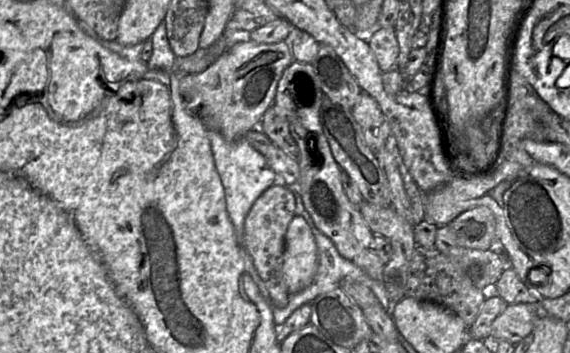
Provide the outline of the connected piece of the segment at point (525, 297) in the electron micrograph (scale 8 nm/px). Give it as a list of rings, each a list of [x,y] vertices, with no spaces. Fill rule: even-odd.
[[[512,267],[502,273],[494,286],[493,293],[500,296],[508,304],[537,303],[544,299],[537,291],[527,288]]]

